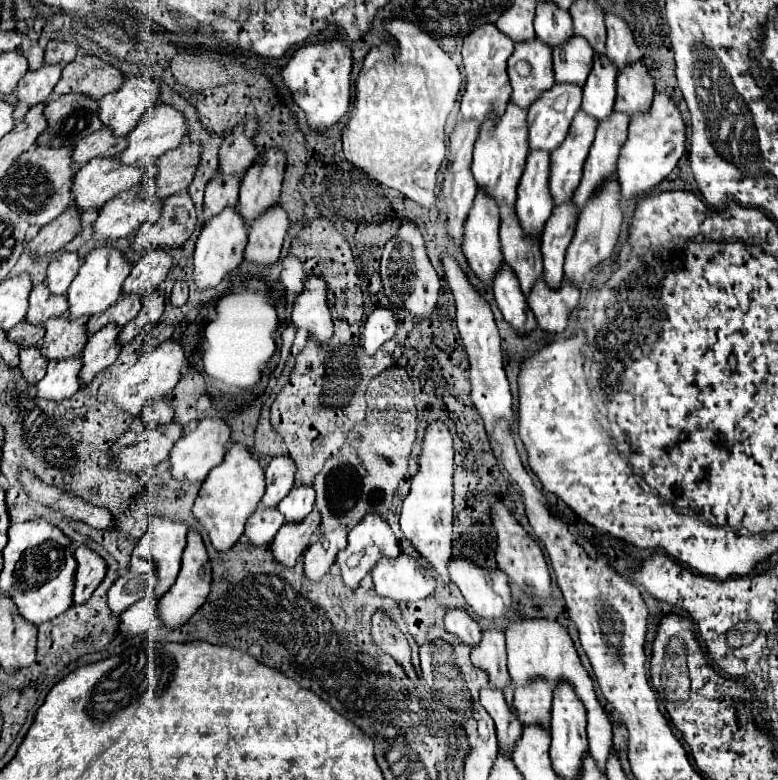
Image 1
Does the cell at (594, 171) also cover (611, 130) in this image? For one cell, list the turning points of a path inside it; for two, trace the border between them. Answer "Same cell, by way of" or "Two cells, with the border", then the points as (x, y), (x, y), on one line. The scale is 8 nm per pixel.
Same cell, by way of (595, 170)

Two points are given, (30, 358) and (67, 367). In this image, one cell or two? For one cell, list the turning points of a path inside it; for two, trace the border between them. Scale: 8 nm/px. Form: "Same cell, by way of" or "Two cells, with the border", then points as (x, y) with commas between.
Two cells, with the border (36, 383), (39, 383), (43, 379), (43, 376), (45, 376), (48, 361)

